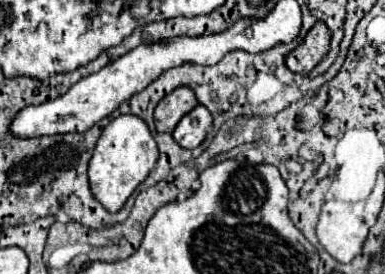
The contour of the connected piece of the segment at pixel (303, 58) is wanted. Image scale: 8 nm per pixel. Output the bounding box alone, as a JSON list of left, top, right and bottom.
[285,22,329,72]

